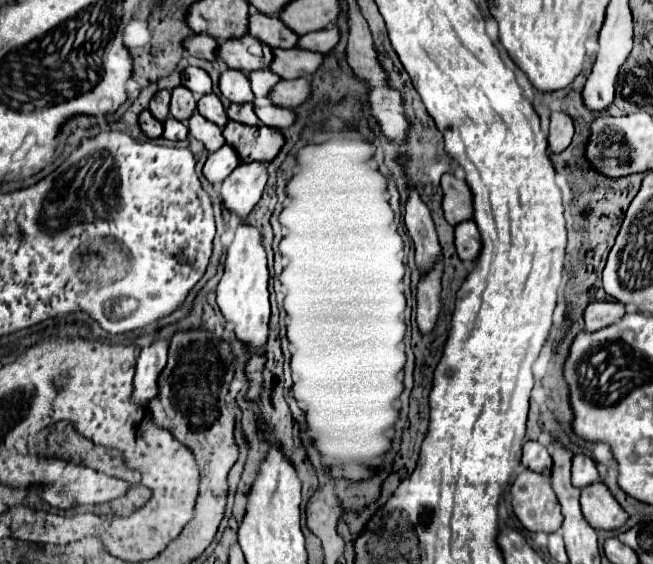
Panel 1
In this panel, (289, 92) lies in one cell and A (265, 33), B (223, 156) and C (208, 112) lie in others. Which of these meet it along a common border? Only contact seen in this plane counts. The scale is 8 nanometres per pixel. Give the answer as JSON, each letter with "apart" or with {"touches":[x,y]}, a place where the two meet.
{"A":"apart","B":"apart","C":"apart"}

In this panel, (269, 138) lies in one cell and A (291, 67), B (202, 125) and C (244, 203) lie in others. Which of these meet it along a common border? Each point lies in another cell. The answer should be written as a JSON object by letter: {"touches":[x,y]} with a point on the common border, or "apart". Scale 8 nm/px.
{"A":"apart","B":{"touches":[223,136]},"C":{"touches":[253,161]}}

